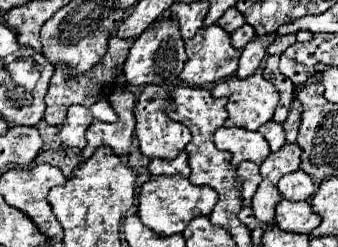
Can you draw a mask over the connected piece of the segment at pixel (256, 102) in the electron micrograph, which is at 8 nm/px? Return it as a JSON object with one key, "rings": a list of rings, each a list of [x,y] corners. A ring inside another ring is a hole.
{"rings":[[[258,69],[256,73],[252,73],[246,79],[230,77],[230,79],[224,79],[220,83],[216,83],[214,89],[212,89],[212,95],[228,99],[226,109],[228,109],[230,117],[224,123],[226,127],[242,127],[242,129],[250,129],[250,131],[256,131],[260,125],[268,123],[272,119],[272,113],[274,113],[276,105],[278,105],[278,93],[270,85],[270,81],[266,81],[262,77],[262,69]]]}

